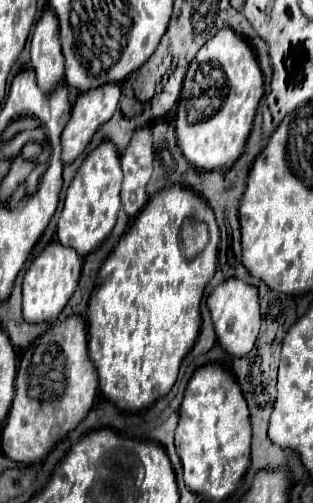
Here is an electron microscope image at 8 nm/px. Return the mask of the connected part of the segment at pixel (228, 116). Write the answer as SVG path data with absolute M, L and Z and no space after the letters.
M221 29L213 35L189 65L175 113L177 145L185 159L201 171L231 169L245 153L263 93L263 73L251 45L239 39L233 29Z

